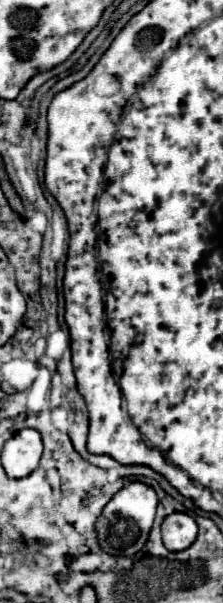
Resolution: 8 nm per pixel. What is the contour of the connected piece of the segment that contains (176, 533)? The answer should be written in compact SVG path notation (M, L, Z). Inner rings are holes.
M172 513L162 523L162 541L170 551L182 551L194 543L198 535L196 521L186 513Z

